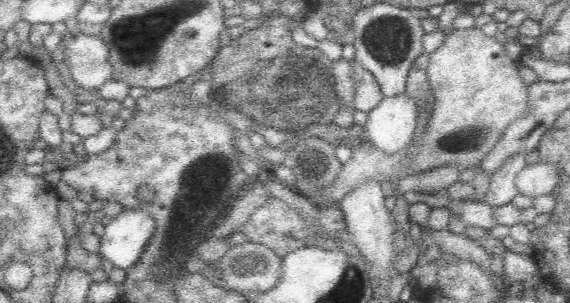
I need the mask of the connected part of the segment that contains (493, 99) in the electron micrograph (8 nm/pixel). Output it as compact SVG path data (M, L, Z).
M481 28L452 30L441 46L428 55L427 78L432 87L434 111L408 172L448 165L461 173L467 169L478 171L510 123L528 111L529 85L521 80L519 66L495 37L488 37Z

